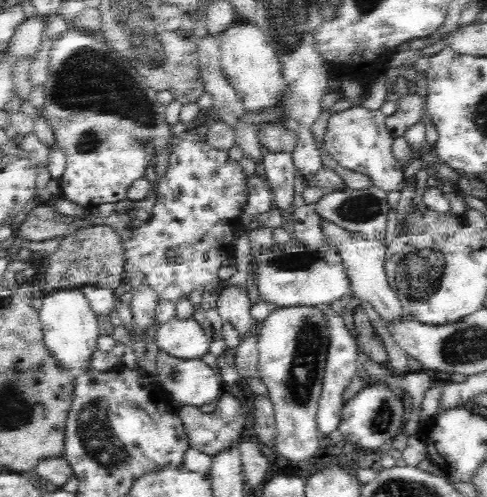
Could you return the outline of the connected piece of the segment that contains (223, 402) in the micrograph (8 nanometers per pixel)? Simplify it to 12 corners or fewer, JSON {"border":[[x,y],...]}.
{"border":[[224,393],[212,413],[172,400],[190,448],[239,446],[248,409]]}

